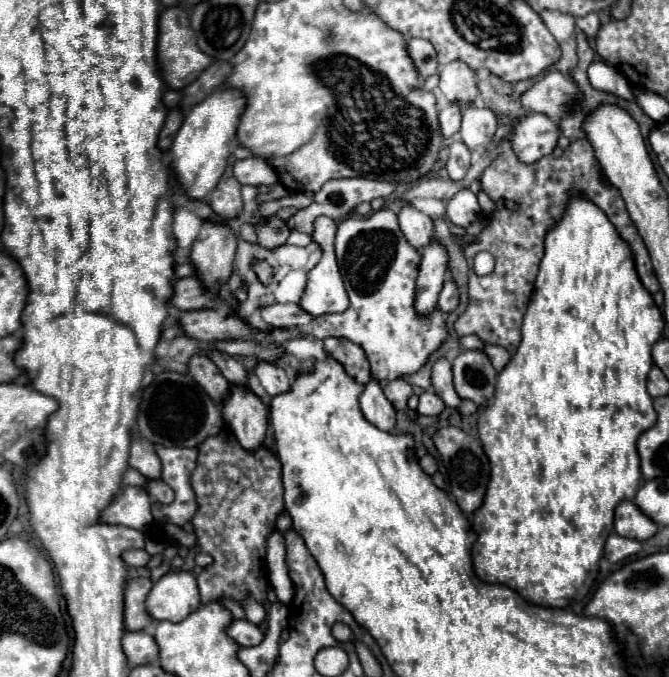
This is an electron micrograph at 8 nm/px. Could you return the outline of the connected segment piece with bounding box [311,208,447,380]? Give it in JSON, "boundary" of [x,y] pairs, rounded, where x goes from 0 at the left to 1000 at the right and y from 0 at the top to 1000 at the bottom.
{"boundary":[[[581,307],[555,319],[522,319],[507,328],[501,372],[522,434],[522,455],[507,464],[474,467],[465,496],[519,499],[543,514],[558,558],[593,561],[623,549],[668,502],[665,470],[638,470],[620,458],[620,414],[629,375],[596,340],[593,316]]]}

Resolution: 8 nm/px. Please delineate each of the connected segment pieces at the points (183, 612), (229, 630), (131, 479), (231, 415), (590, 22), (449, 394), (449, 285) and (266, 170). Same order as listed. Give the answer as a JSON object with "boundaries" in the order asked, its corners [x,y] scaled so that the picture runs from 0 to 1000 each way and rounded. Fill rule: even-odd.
{"boundaries":[[[[253,845],[229,863],[217,895],[235,919],[271,919],[297,898],[294,857],[283,845]]],[[[348,916],[336,928],[336,936],[360,954],[384,954],[393,945],[390,931],[381,922],[375,922],[372,916]]],[[[190,691],[187,700],[184,700],[184,715],[193,715],[193,718],[217,718],[217,712],[220,712],[220,706],[211,697],[199,694],[199,691]]],[[[345,573],[345,582],[330,606],[363,665],[387,665],[399,638],[399,603],[387,585],[369,576]]],[[[883,18],[883,21],[877,21],[877,24],[865,24],[865,27],[859,27],[859,32],[862,32],[862,38],[865,38],[877,53],[886,53],[886,56],[889,56],[889,50],[892,50],[892,44],[895,44],[895,24],[892,24],[889,18]]],[[[659,529],[656,535],[650,535],[647,541],[647,573],[653,579],[653,585],[665,594],[668,603],[686,603],[689,600],[689,588],[683,585],[683,579],[677,576],[677,552],[674,552],[674,535],[668,529]]],[[[671,411],[671,414],[665,414],[662,428],[656,434],[656,455],[662,461],[677,461],[683,452],[686,452],[686,425],[683,425],[680,414]]],[[[384,230],[369,236],[354,236],[348,245],[348,260],[354,263],[357,272],[378,272],[378,275],[387,275],[387,272],[408,275],[414,269],[414,257],[402,245],[402,239]]]]}

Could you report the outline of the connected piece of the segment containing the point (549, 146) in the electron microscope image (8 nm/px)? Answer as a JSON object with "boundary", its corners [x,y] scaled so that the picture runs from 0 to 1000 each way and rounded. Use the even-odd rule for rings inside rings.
{"boundary":[[[794,168],[767,186],[758,210],[779,242],[797,242],[827,225],[833,204],[836,186],[824,174],[815,168]]]}

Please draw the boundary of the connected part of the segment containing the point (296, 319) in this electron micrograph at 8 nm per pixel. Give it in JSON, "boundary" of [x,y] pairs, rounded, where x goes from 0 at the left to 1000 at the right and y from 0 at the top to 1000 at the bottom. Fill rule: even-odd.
{"boundary":[[[405,449],[390,458],[390,470],[405,482],[405,484],[444,484],[444,482],[459,482],[468,467],[459,464],[447,449]]]}

